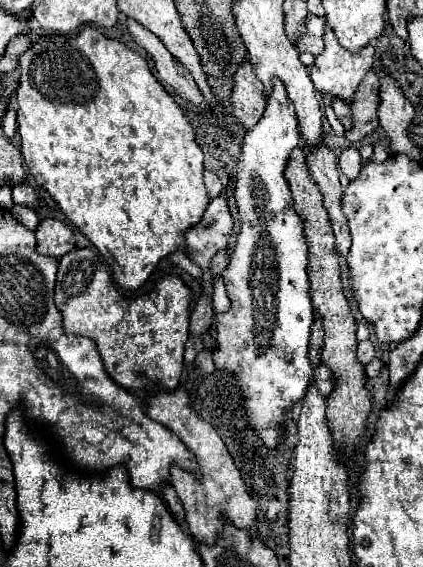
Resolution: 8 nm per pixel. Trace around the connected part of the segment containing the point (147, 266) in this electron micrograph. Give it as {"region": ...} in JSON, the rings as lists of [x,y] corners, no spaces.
{"region":[[[87,26],[77,36],[43,36],[41,42],[33,44],[33,50],[27,50],[21,56],[21,76],[19,76],[19,90],[17,90],[17,128],[21,134],[21,154],[25,160],[25,166],[37,180],[41,188],[49,192],[49,196],[57,202],[61,212],[87,236],[87,240],[101,252],[105,262],[109,264],[115,282],[123,290],[135,290],[141,288],[147,278],[153,274],[157,264],[167,258],[173,252],[187,252],[185,250],[185,232],[201,222],[203,212],[211,198],[207,196],[205,184],[203,184],[203,152],[199,144],[195,142],[195,132],[187,120],[187,116],[181,112],[179,104],[173,100],[173,96],[155,80],[151,74],[145,58],[141,58],[137,52],[127,48],[119,40],[111,40],[97,32],[95,28]]]}

